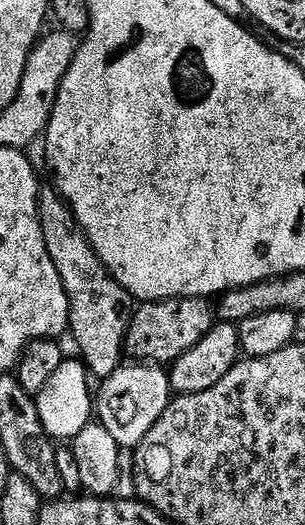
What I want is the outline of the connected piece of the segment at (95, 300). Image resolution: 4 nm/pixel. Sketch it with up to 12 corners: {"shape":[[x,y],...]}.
{"shape":[[56,187],[37,205],[68,335],[98,381],[127,356],[135,301]]}

